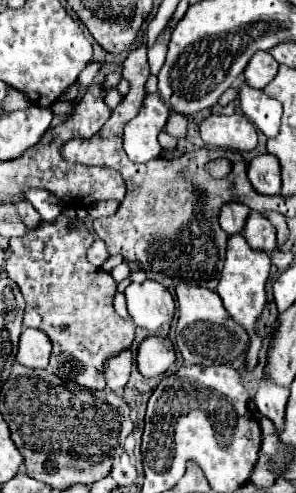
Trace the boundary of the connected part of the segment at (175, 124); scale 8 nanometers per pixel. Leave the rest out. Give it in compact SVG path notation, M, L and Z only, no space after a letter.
M176 111L170 113L170 119L166 123L166 131L174 137L186 137L186 125L188 125L188 117L186 115L180 115Z

